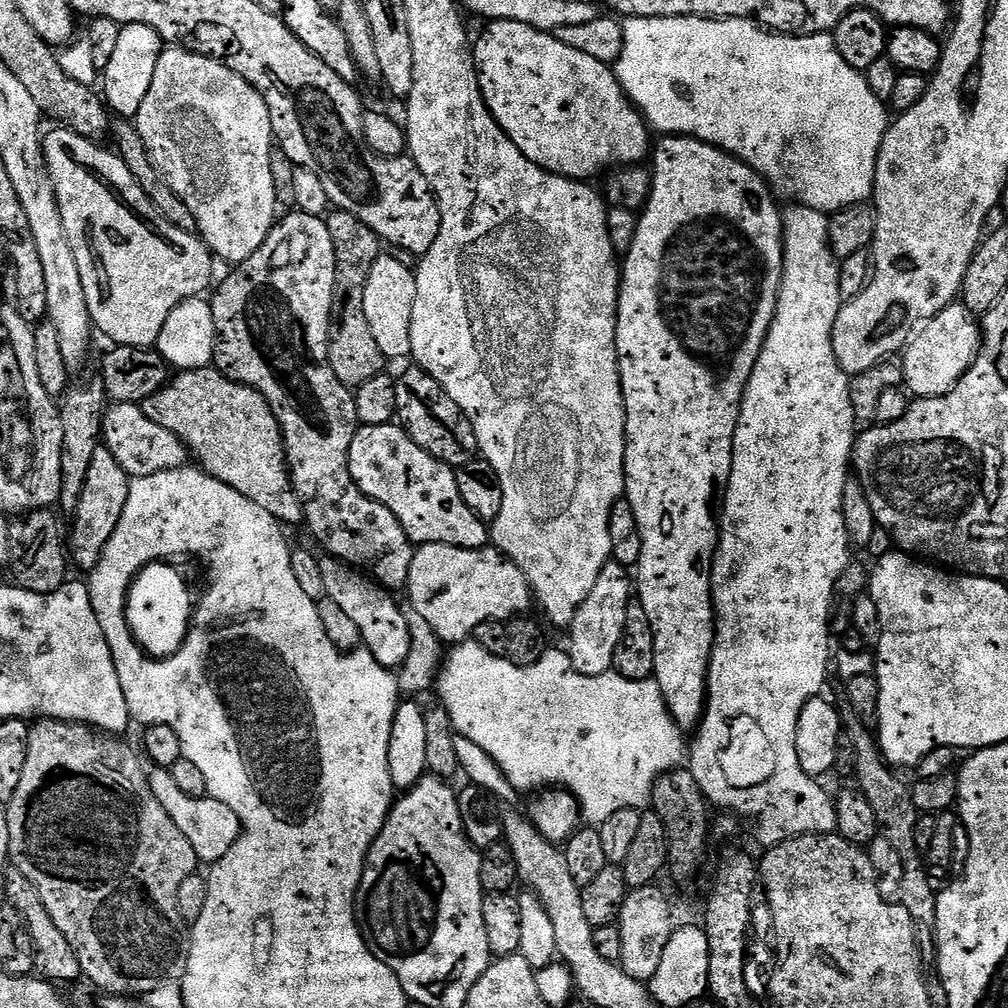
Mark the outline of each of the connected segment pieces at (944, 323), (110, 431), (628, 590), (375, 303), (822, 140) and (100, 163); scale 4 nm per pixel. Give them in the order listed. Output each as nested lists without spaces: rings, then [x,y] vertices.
[[[962,302],[942,309],[932,320],[925,320],[913,332],[902,349],[903,387],[913,397],[941,396],[950,390],[970,370],[980,352],[982,328],[977,317]]]
[[[113,403],[104,413],[103,443],[118,458],[118,464],[129,478],[149,476],[165,472],[171,468],[182,468],[189,463],[190,453],[187,446],[180,441],[166,426],[150,422],[143,407],[139,404]]]
[[[609,562],[598,574],[598,582],[594,582],[594,590],[582,602],[578,614],[572,620],[572,648],[570,655],[576,669],[587,676],[597,676],[613,671],[616,663],[618,642],[622,642],[622,634],[626,630],[626,614],[634,602],[634,580],[629,569],[623,564]]]
[[[381,254],[374,262],[364,284],[364,313],[366,322],[370,322],[370,330],[374,334],[374,342],[378,342],[378,350],[389,361],[411,357],[410,326],[414,314],[414,298],[416,297],[416,274],[400,260],[388,254]]]
[[[633,16],[625,19],[623,25],[624,49],[614,65],[614,71],[621,86],[624,87],[624,93],[639,108],[640,115],[655,131],[657,128],[660,134],[693,136],[695,140],[712,144],[715,148],[721,148],[722,151],[737,156],[743,164],[750,165],[767,182],[768,187],[777,197],[785,196],[785,201],[801,204],[810,210],[835,214],[844,208],[865,203],[871,197],[878,154],[890,123],[889,109],[885,101],[878,99],[874,90],[870,90],[867,75],[851,68],[846,58],[838,54],[835,35],[789,36],[777,34],[751,20],[718,20],[703,16],[679,16],[678,18]]]
[[[59,126],[53,127],[52,133],[44,136],[44,157],[48,163],[48,169],[54,182],[54,190],[58,198],[58,206],[62,214],[62,226],[66,226],[66,234],[70,238],[70,246],[74,250],[74,258],[78,258],[78,274],[82,274],[82,290],[86,294],[86,306],[90,310],[90,318],[94,325],[95,331],[100,332],[106,339],[112,340],[113,345],[121,348],[152,348],[156,339],[162,334],[162,326],[166,326],[166,318],[182,302],[191,300],[204,294],[208,288],[208,283],[212,280],[212,263],[214,257],[208,251],[208,245],[200,239],[199,235],[182,230],[174,226],[167,220],[161,212],[157,212],[152,200],[138,186],[134,174],[126,166],[126,162],[115,151],[107,152],[101,145],[94,140],[88,140],[85,136],[80,136],[77,132],[71,132],[68,128]]]

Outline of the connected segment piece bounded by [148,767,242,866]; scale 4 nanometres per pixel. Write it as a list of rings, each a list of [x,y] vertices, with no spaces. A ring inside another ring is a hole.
[[[153,767],[148,772],[148,785],[154,798],[158,798],[158,802],[162,802],[162,810],[166,810],[166,814],[170,814],[170,818],[174,818],[174,826],[178,826],[178,830],[182,830],[182,834],[186,834],[186,842],[190,842],[190,846],[194,846],[197,861],[204,863],[205,860],[205,865],[211,866],[217,860],[222,859],[226,850],[230,850],[234,846],[234,842],[238,842],[242,825],[238,814],[234,814],[234,810],[230,810],[230,806],[211,798],[199,800],[186,794],[185,791],[178,788],[178,782],[174,782],[171,771],[166,768]]]

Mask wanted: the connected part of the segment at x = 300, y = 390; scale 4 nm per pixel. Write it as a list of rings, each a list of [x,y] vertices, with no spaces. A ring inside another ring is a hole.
[[[292,210],[281,215],[273,224],[270,234],[264,239],[262,246],[258,246],[258,250],[254,250],[254,254],[250,254],[250,258],[246,258],[241,264],[235,265],[231,271],[232,273],[221,282],[216,297],[211,297],[210,300],[212,313],[214,314],[214,326],[216,327],[214,366],[226,378],[236,380],[240,384],[245,384],[261,392],[268,405],[272,407],[272,412],[276,415],[276,421],[280,424],[280,433],[284,435],[284,452],[288,455],[288,470],[292,474],[292,485],[296,487],[296,493],[304,507],[304,524],[306,528],[312,531],[313,538],[325,548],[323,551],[327,555],[333,556],[335,560],[341,560],[343,564],[349,564],[351,568],[371,576],[383,588],[389,590],[403,589],[410,578],[410,562],[414,551],[412,539],[406,534],[406,530],[402,530],[398,518],[394,518],[394,514],[389,508],[382,506],[376,500],[371,500],[352,481],[350,466],[348,465],[350,442],[354,442],[360,419],[358,418],[353,389],[348,388],[342,382],[338,382],[334,370],[328,364],[328,338],[332,334],[332,317],[334,315],[332,303],[335,300],[337,303],[338,293],[336,291],[334,238],[330,238],[327,219],[324,216],[311,216],[299,210]]]

